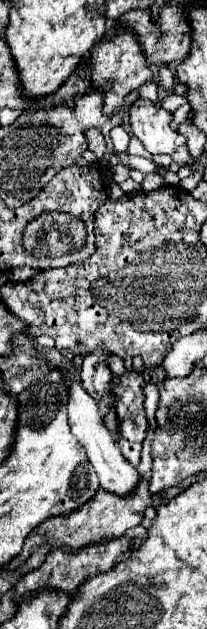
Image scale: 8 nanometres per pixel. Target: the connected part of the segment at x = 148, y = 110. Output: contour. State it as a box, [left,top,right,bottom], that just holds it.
[129,98,185,156]

